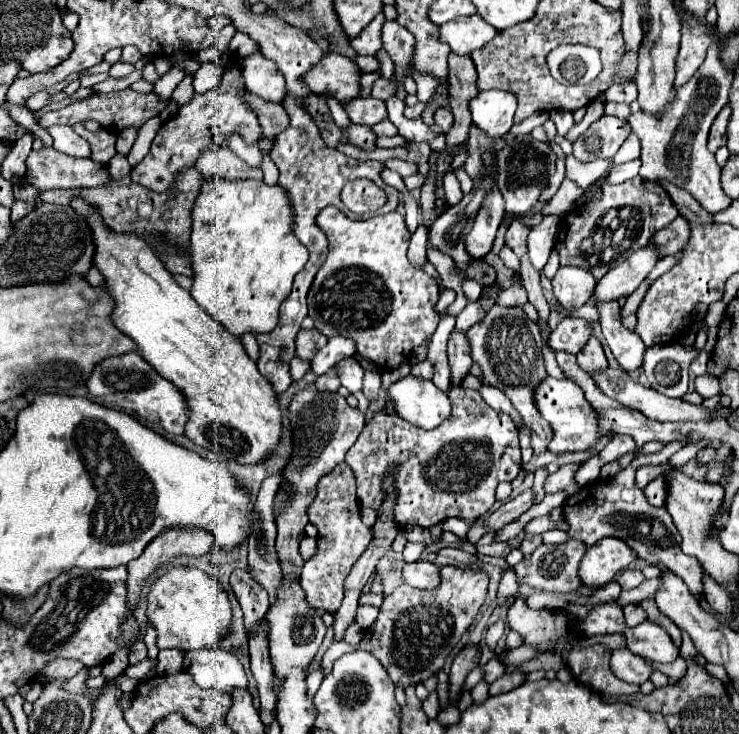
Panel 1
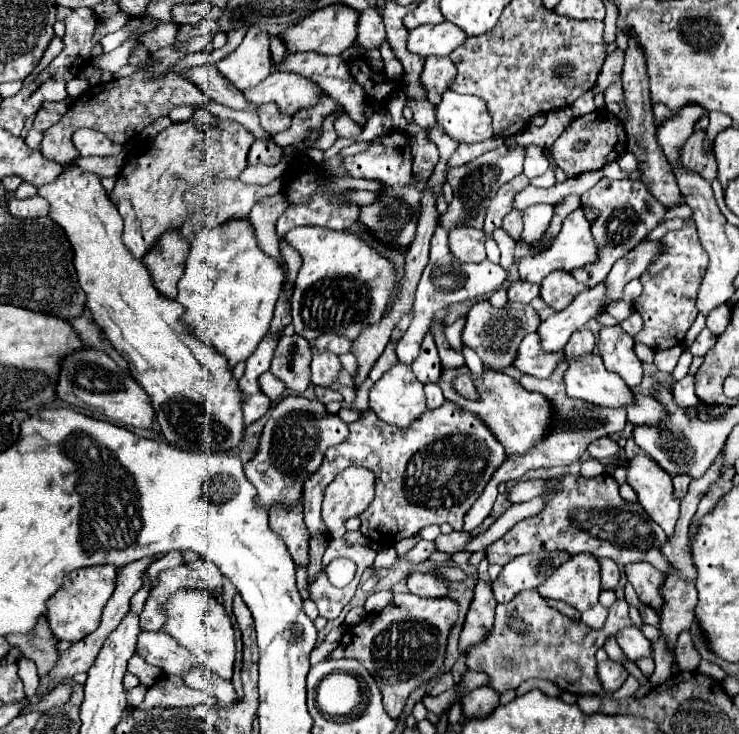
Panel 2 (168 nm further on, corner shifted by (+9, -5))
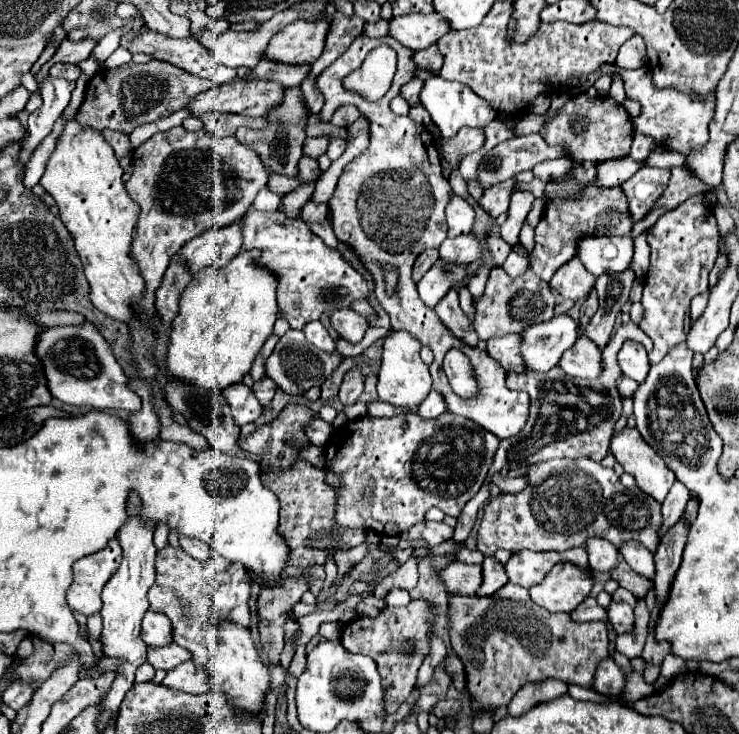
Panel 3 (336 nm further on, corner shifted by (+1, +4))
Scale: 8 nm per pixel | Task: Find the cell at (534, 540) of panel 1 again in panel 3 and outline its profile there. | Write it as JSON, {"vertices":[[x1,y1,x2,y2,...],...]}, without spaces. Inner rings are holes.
{"vertices":[[551,459,543,463,535,463,527,469,531,479,529,487,521,493,501,493,497,499,491,499,485,505,483,523,479,527,477,549,483,555,493,555,497,549,507,549,517,553,521,549,531,551,565,551,571,547,585,547,585,543,593,537,601,537,611,541,615,547,621,543,637,541,645,545,651,553,659,547,659,529,661,529,661,505,645,495,641,489,625,489,613,469,605,469,593,459]]}

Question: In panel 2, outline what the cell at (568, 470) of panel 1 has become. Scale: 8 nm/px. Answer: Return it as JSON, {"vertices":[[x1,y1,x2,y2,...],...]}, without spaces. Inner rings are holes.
{"vertices":[[521,480,517,482,509,492,507,492,507,498,517,504,517,502,525,502,525,500,531,500,535,496,541,496,543,494,543,488,545,488,545,482,543,480]]}

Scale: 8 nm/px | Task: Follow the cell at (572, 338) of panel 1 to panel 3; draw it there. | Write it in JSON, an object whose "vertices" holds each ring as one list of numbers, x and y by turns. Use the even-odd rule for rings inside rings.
{"vertices":[[505,335,487,341,487,353,497,359,505,371,525,371,525,361,521,359,521,335]]}

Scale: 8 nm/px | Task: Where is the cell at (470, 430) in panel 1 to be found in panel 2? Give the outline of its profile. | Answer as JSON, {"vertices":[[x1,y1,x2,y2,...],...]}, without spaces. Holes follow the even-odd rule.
{"vertices":[[449,402,433,412,423,412,407,428,387,424,379,420,375,412,365,410,357,422,349,424,349,436,341,444,329,448,319,470,305,480,305,524,311,534,325,534,321,504,331,470,335,470,335,466,339,466,339,470,363,466,375,475,375,498,359,516,359,532,371,542,393,546,403,538,415,536,429,524,441,526,443,522,449,522,453,530,461,530,463,516,479,498,491,474,501,466,501,460,505,460,505,450,493,440,493,434,481,420,471,412,453,408]]}

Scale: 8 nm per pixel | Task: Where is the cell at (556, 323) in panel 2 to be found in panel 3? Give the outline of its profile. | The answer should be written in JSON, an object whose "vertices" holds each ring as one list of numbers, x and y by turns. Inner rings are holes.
{"vertices":[[561,313,549,321,527,327,521,335,521,355,527,371,549,371,559,363,561,355,573,347,577,339,577,323,567,313]]}

